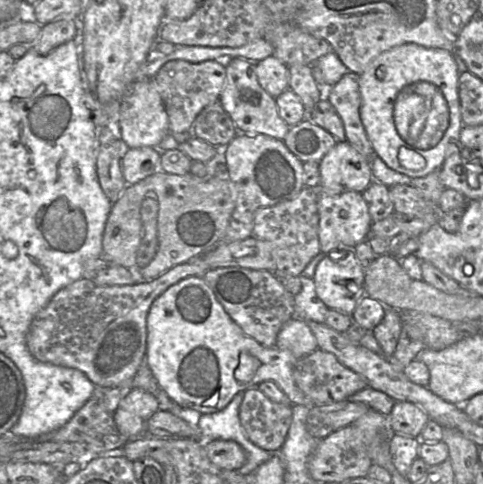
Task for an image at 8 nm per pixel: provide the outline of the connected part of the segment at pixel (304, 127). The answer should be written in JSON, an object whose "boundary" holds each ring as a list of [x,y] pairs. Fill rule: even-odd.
{"boundary":[[[305,118],[289,128],[283,143],[304,163],[319,162],[337,141],[328,131]]]}

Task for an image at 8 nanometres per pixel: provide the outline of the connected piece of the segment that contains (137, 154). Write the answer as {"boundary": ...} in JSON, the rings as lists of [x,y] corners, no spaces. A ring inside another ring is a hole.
{"boundary":[[[152,147],[128,149],[122,159],[126,184],[136,184],[160,170],[161,154],[158,148]]]}

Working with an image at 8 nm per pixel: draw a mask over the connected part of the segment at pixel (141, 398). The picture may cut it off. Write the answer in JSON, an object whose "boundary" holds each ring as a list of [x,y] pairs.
{"boundary":[[[131,388],[113,413],[114,422],[122,435],[138,440],[147,434],[147,423],[159,411],[155,396],[141,388]]]}

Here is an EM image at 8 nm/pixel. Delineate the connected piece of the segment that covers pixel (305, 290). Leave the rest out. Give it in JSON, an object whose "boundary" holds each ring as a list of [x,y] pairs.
{"boundary":[[[298,276],[301,287],[295,295],[296,317],[304,321],[324,323],[329,308],[318,297],[313,278]]]}

